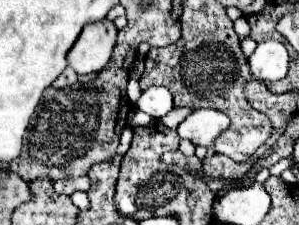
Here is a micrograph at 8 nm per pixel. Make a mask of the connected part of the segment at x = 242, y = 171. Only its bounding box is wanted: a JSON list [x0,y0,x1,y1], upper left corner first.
[202,151,260,179]

